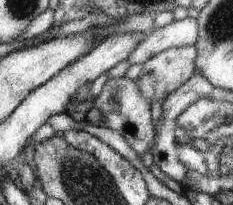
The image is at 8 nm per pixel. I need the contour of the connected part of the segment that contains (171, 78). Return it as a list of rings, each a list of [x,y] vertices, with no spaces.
[[[195,45],[170,47],[143,63],[142,73],[136,78],[140,93],[155,103],[180,89],[196,70]]]

